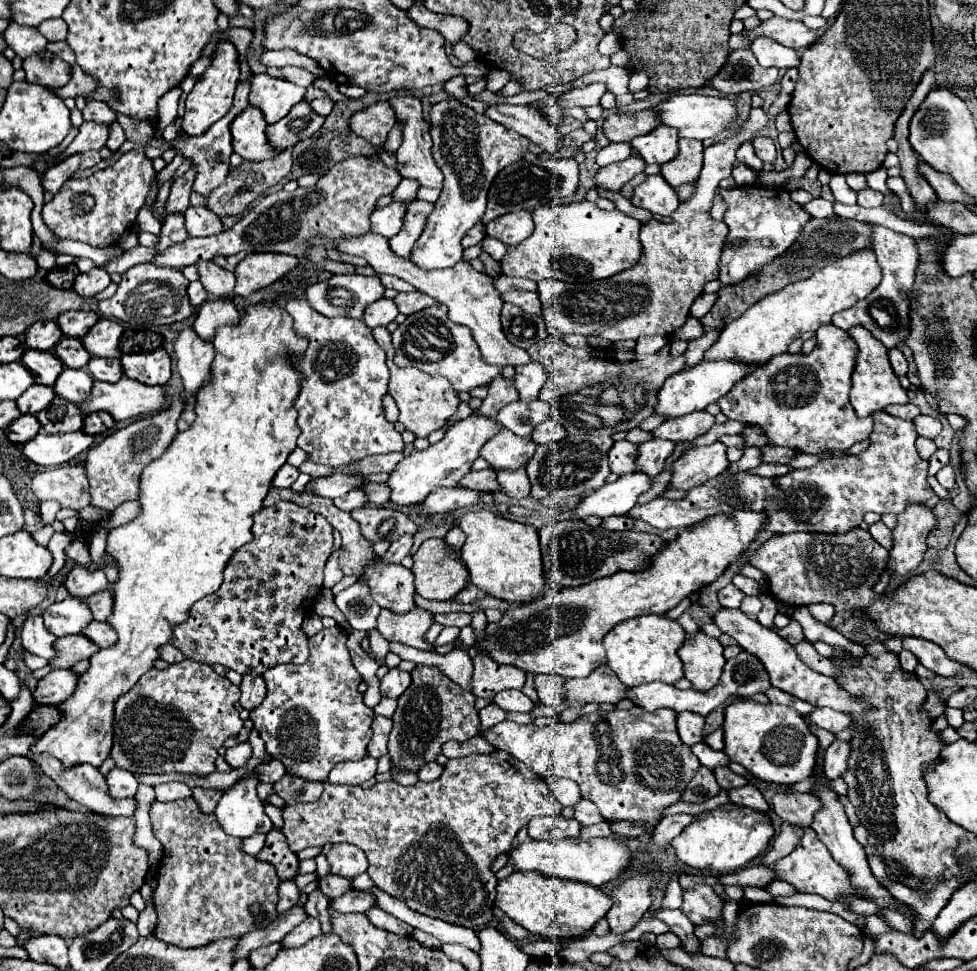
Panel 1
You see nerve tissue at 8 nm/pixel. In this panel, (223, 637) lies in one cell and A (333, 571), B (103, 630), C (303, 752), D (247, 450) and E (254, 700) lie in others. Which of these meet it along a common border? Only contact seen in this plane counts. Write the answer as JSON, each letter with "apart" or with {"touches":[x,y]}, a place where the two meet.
{"A":{"touches":[323,569]},"B":"apart","C":{"touches":[289,662]},"D":{"touches":[222,575]},"E":{"touches":[252,675]}}

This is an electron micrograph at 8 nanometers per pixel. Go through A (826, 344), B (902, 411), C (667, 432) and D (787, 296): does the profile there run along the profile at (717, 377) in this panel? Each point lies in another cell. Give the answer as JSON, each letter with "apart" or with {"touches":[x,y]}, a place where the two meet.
{"A":{"touches":[739,382]},"B":"apart","C":{"touches":[685,414]},"D":{"touches":[733,359]}}

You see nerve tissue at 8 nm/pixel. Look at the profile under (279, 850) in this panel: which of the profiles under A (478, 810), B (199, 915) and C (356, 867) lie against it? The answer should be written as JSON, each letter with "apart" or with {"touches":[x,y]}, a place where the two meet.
{"A":{"touches":[287,841]},"B":{"touches":[270,864]},"C":"apart"}

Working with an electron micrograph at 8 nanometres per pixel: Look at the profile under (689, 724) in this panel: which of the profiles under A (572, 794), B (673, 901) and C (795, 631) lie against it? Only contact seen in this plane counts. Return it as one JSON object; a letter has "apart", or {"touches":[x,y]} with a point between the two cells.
{"A":"apart","B":"apart","C":"apart"}

